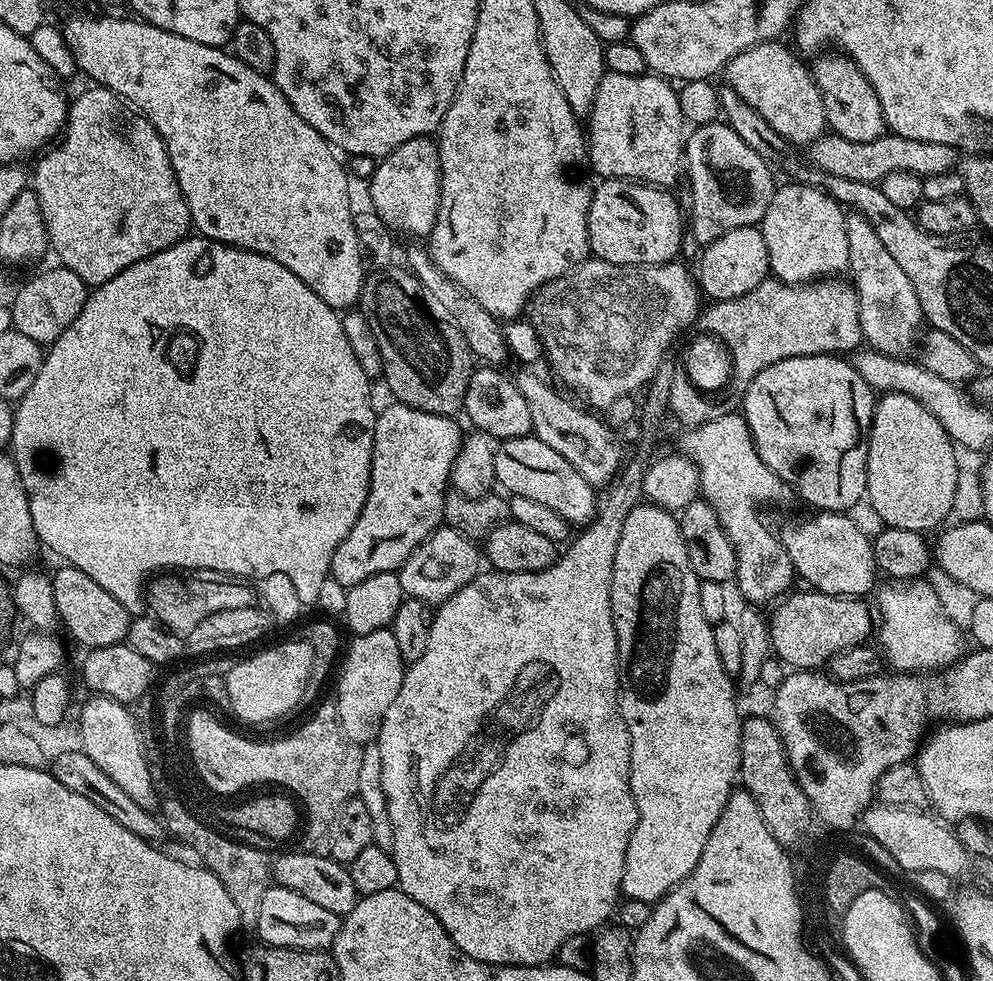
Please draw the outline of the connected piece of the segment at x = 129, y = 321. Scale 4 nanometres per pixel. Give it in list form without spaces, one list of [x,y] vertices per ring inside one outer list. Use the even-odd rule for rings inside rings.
[[[199,234],[189,235],[179,240],[174,246],[146,258],[142,262],[134,262],[134,266],[126,266],[122,274],[110,278],[104,284],[93,287],[88,293],[86,306],[82,306],[82,314],[66,326],[62,338],[58,338],[45,351],[42,370],[38,370],[38,378],[34,378],[34,386],[26,390],[26,394],[15,405],[12,413],[12,438],[10,441],[10,455],[16,459],[18,474],[22,474],[22,486],[26,486],[26,498],[30,502],[30,518],[34,522],[36,536],[45,549],[49,548],[56,556],[61,556],[65,565],[82,570],[86,578],[94,578],[102,590],[107,590],[126,606],[131,612],[140,608],[140,579],[148,568],[156,568],[156,564],[204,564],[204,568],[228,568],[228,572],[288,572],[292,580],[296,580],[296,588],[300,588],[300,596],[304,596],[310,606],[316,604],[318,593],[322,590],[322,582],[330,579],[334,550],[342,546],[346,534],[354,530],[354,522],[358,522],[358,514],[362,514],[362,506],[366,506],[370,474],[372,473],[372,447],[374,446],[374,426],[376,425],[377,409],[372,409],[372,388],[370,377],[365,374],[354,353],[350,350],[346,333],[343,330],[341,313],[331,308],[298,274],[290,274],[286,266],[278,266],[274,258],[266,258],[257,252],[247,252],[244,248],[233,248],[230,244],[220,244]]]

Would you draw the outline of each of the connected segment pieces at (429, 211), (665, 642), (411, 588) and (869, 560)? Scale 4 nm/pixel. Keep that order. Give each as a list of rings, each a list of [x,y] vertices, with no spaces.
[[[419,136],[410,142],[402,142],[402,146],[377,163],[367,188],[372,199],[371,211],[379,215],[390,229],[397,233],[409,232],[412,236],[431,237],[440,205],[439,143],[432,136]]]
[[[642,502],[637,508],[630,510],[630,514],[626,518],[626,526],[622,526],[622,538],[618,538],[618,550],[614,554],[614,566],[612,567],[612,589],[610,590],[614,630],[616,631],[616,637],[618,638],[618,654],[620,655],[620,713],[626,722],[626,730],[632,739],[630,742],[630,786],[632,787],[632,797],[634,798],[636,809],[638,810],[638,822],[634,826],[634,834],[630,834],[630,842],[626,846],[626,866],[624,867],[624,873],[622,874],[620,890],[627,899],[638,899],[641,902],[646,902],[651,905],[655,905],[657,900],[661,900],[662,897],[673,892],[677,886],[691,874],[694,870],[694,866],[698,866],[698,858],[702,858],[702,850],[706,850],[706,838],[710,838],[710,834],[714,830],[714,826],[718,822],[718,818],[722,814],[722,810],[726,806],[730,794],[737,787],[740,774],[740,725],[742,723],[742,715],[740,716],[740,708],[736,705],[736,692],[732,689],[732,684],[734,686],[733,677],[729,676],[728,672],[722,666],[722,658],[718,658],[718,649],[714,646],[712,623],[708,621],[706,614],[702,614],[702,601],[698,599],[700,581],[700,577],[694,574],[694,570],[690,566],[690,558],[686,554],[686,542],[682,538],[679,519],[677,519],[673,513],[667,512],[665,508],[651,502]]]
[[[441,526],[415,548],[414,554],[407,559],[398,570],[399,581],[405,597],[426,601],[427,604],[438,606],[457,593],[464,585],[468,585],[479,575],[479,547],[469,537],[453,528]]]
[[[817,511],[816,516],[796,520],[782,532],[782,543],[795,575],[805,580],[809,589],[831,596],[867,597],[878,577],[872,540],[862,534],[843,512]]]

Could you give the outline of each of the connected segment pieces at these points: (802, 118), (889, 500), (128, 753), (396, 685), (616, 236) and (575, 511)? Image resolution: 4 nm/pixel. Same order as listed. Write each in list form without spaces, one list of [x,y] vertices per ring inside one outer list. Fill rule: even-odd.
[[[780,42],[755,44],[752,48],[742,50],[742,54],[738,54],[728,63],[727,76],[727,87],[732,88],[734,94],[738,94],[738,98],[742,98],[742,102],[746,102],[746,106],[758,110],[758,114],[762,114],[762,118],[766,118],[766,122],[770,122],[773,130],[783,140],[788,141],[789,145],[804,144],[804,146],[808,146],[818,137],[825,135],[828,119],[824,109],[824,99],[818,86],[812,81],[812,73],[805,65],[803,68],[796,61],[795,56],[780,45]]]
[[[886,392],[875,401],[872,429],[868,435],[866,499],[873,504],[885,526],[928,534],[931,528],[939,529],[945,523],[943,520],[956,504],[956,487],[960,484],[960,464],[956,461],[956,452],[957,445],[952,443],[942,422],[938,422],[938,418],[934,418],[922,402],[910,398],[910,394]]]
[[[92,694],[87,698],[89,700],[80,708],[79,751],[85,752],[98,765],[98,770],[108,775],[138,806],[155,809],[158,799],[147,766],[145,745],[140,738],[141,725],[137,717],[132,717],[133,709],[105,696]]]
[[[391,627],[383,628],[382,630],[374,630],[374,634],[362,634],[361,636],[352,636],[350,642],[352,645],[347,648],[343,653],[342,662],[344,665],[340,668],[340,677],[336,680],[336,704],[334,703],[334,711],[336,718],[340,722],[340,731],[344,733],[344,737],[353,744],[359,744],[361,746],[373,743],[379,737],[380,727],[382,726],[382,718],[386,718],[386,710],[390,710],[390,702],[394,702],[394,698],[398,698],[398,690],[402,690],[402,678],[406,671],[406,665],[402,654],[398,654],[398,642],[394,639]]]
[[[607,178],[599,181],[600,185],[595,185],[588,211],[588,247],[591,255],[597,260],[605,260],[611,264],[667,264],[675,261],[680,252],[680,243],[686,240],[686,216],[680,213],[680,204],[671,195],[669,189],[656,188],[652,184],[641,184],[634,180],[609,180]]]
[[[534,434],[499,441],[494,454],[494,474],[499,487],[505,488],[505,493],[542,502],[542,506],[550,506],[550,510],[562,514],[569,525],[587,525],[598,511],[597,489],[586,482],[586,478],[582,478],[582,474],[578,474],[578,470],[574,470],[574,466],[570,466],[562,454],[558,454],[558,450],[550,450],[550,446],[546,446],[546,442]]]

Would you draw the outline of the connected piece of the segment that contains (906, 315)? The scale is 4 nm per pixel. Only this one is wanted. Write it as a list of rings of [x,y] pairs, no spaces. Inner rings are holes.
[[[853,212],[846,216],[846,220],[850,255],[848,266],[852,285],[856,290],[863,343],[875,352],[887,356],[907,357],[911,353],[908,351],[915,344],[917,347],[918,337],[921,335],[920,324],[925,323],[918,294],[914,293],[914,286],[903,273],[902,266],[887,253],[886,246],[879,241],[871,222]]]

